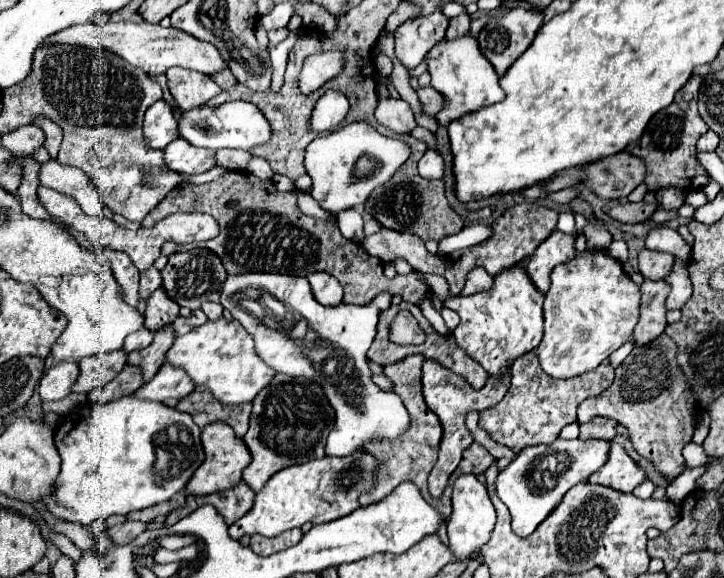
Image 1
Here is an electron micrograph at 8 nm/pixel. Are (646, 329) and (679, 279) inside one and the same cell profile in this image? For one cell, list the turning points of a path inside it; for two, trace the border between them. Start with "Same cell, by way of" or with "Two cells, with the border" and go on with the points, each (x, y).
Two cells, with the border (665, 280), (670, 284), (671, 287), (670, 294), (668, 295), (668, 298), (665, 302), (667, 310)

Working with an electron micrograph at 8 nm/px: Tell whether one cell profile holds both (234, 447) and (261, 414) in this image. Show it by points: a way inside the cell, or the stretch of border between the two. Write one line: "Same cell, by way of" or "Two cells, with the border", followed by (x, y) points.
Two cells, with the border (243, 438), (244, 443), (246, 443), (251, 453), (251, 463), (248, 465), (248, 467), (244, 469), (242, 475), (243, 482)

